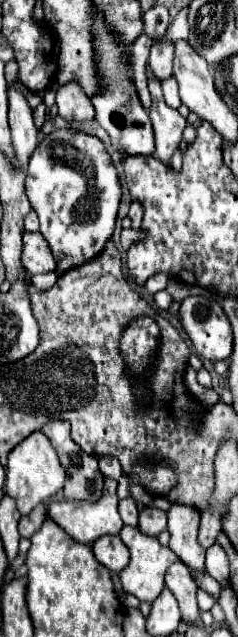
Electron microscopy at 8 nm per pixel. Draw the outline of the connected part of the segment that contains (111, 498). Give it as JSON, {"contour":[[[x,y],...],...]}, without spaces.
{"contour":[[[105,477],[105,487],[99,501],[89,503],[89,501],[57,501],[51,503],[47,509],[47,517],[51,517],[59,527],[63,527],[73,539],[81,541],[81,543],[91,543],[103,535],[117,535],[123,527],[123,521],[119,517],[117,493],[117,481],[112,478]]]}

